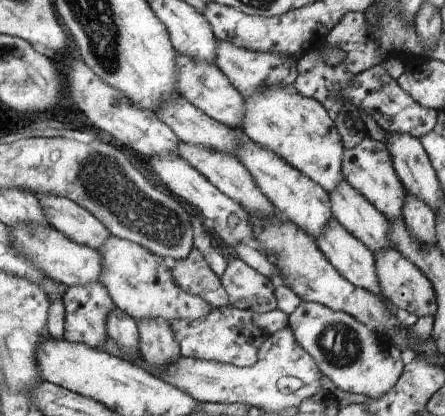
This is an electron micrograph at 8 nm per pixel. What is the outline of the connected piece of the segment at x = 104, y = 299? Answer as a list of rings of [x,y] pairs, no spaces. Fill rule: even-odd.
[[[90,282],[84,286],[72,286],[66,288],[63,306],[65,309],[64,318],[64,340],[72,344],[86,344],[94,350],[103,350],[104,343],[109,341],[107,334],[108,317],[115,312],[117,307],[111,295],[108,294],[106,286],[102,283]]]

